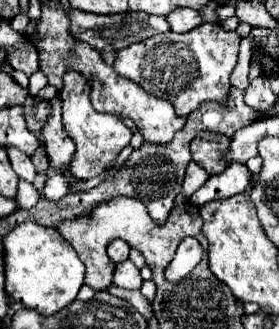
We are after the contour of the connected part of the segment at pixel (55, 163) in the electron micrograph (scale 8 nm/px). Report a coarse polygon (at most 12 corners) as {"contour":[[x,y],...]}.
{"contour":[[61,99],[49,101],[41,129],[51,167],[71,163],[75,143],[61,123]]}

